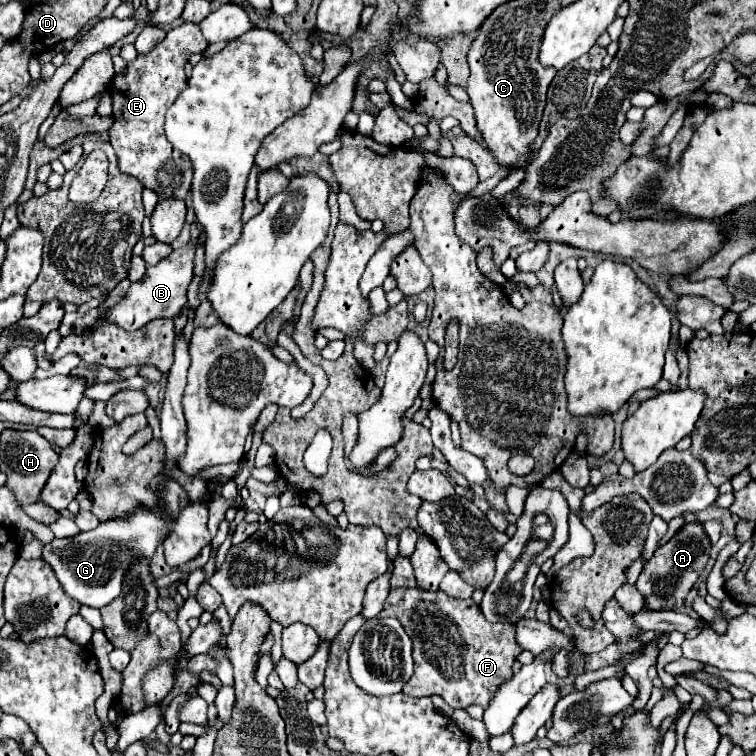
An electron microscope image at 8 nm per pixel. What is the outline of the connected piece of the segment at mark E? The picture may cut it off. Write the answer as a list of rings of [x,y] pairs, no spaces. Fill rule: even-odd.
[[[182,23],[168,31],[166,39],[146,55],[138,55],[128,63],[122,75],[116,75],[107,93],[112,95],[116,129],[110,127],[110,143],[116,151],[122,173],[134,175],[146,189],[152,189],[160,199],[184,199],[192,183],[190,159],[168,143],[164,132],[165,115],[186,85],[184,65],[192,53],[206,51],[200,27],[196,23]]]

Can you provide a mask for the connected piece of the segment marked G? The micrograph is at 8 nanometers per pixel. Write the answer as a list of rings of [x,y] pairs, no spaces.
[[[138,507],[130,515],[130,519],[114,519],[114,521],[100,523],[96,529],[86,531],[86,533],[80,533],[80,535],[76,535],[72,539],[54,539],[52,543],[44,545],[44,557],[42,559],[52,565],[58,581],[62,583],[64,591],[70,597],[78,599],[82,605],[100,609],[100,607],[108,605],[112,599],[116,599],[120,595],[124,573],[126,573],[128,565],[134,561],[134,557],[152,557],[154,555],[154,549],[158,547],[158,543],[162,543],[168,537],[168,533],[172,531],[172,527],[174,527],[174,521],[168,523],[166,519],[162,519],[160,509],[146,511],[146,509]]]

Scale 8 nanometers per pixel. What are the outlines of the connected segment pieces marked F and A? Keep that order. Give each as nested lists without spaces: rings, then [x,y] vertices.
[[[394,589],[388,593],[388,599],[377,617],[394,617],[402,621],[406,633],[412,637],[412,657],[416,659],[416,667],[402,691],[410,697],[440,695],[454,709],[466,709],[468,705],[486,707],[492,693],[512,677],[512,665],[522,653],[520,645],[516,643],[514,625],[488,623],[472,599],[454,599],[442,591],[430,593],[422,589]]]
[[[686,523],[682,531],[678,531],[666,545],[658,547],[654,557],[644,567],[642,575],[636,581],[636,589],[646,597],[648,609],[680,609],[684,597],[698,581],[710,557],[710,541],[700,523]]]

